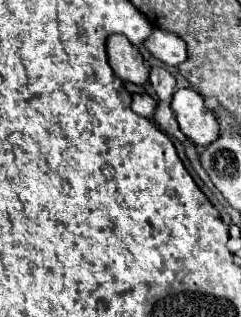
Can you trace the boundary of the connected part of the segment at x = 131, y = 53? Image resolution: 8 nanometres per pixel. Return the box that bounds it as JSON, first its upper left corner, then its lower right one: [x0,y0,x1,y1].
[106,34,148,84]

